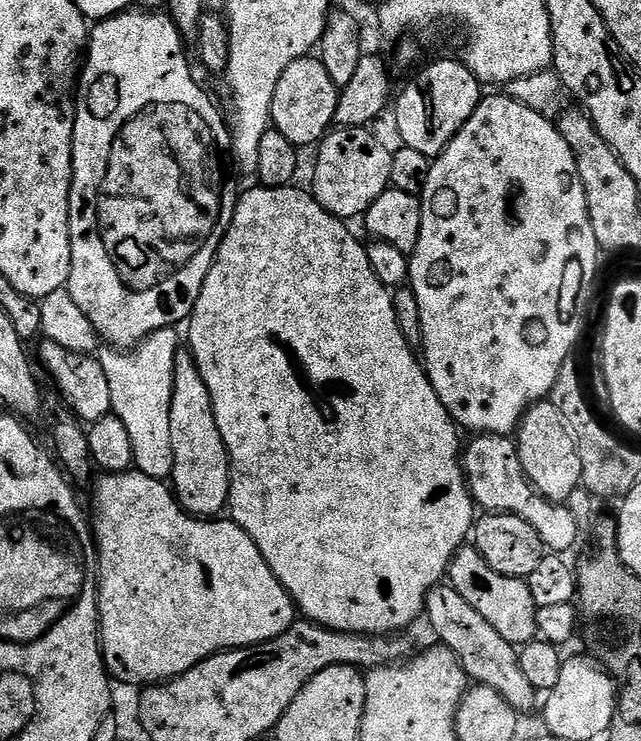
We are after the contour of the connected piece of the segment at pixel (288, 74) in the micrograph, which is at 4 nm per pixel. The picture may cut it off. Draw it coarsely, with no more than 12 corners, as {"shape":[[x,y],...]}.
{"shape":[[319,58],[290,62],[272,128],[319,145],[339,97]]}

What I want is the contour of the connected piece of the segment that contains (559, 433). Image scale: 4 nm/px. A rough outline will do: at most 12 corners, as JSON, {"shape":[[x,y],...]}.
{"shape":[[551,402],[514,439],[526,478],[563,504],[581,487],[574,434]]}

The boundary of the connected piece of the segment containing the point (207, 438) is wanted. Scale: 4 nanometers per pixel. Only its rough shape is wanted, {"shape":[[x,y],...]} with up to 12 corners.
{"shape":[[191,351],[174,358],[170,484],[197,518],[228,507],[232,467]]}

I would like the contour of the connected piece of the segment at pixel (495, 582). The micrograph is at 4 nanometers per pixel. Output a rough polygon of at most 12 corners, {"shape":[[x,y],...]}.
{"shape":[[474,546],[456,551],[452,588],[506,638],[537,639],[527,579],[498,574]]}

